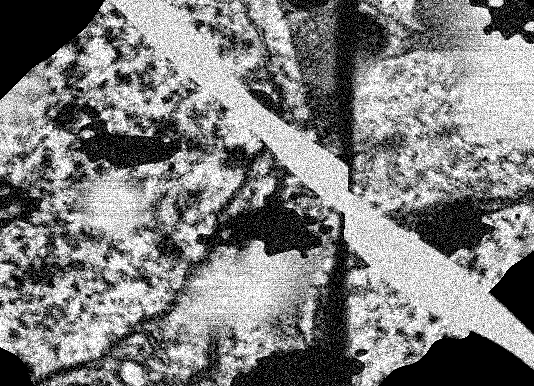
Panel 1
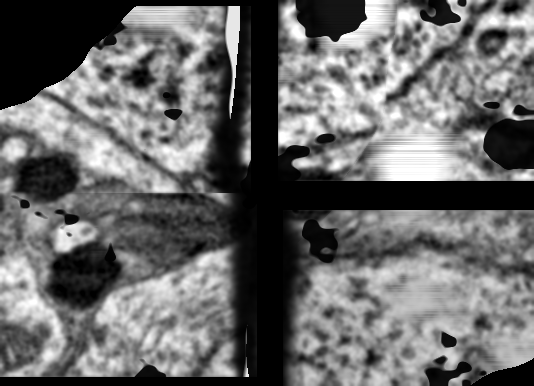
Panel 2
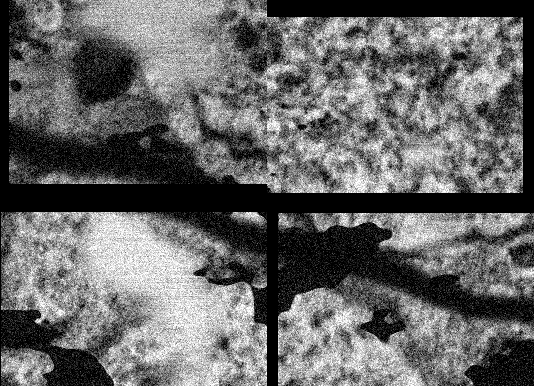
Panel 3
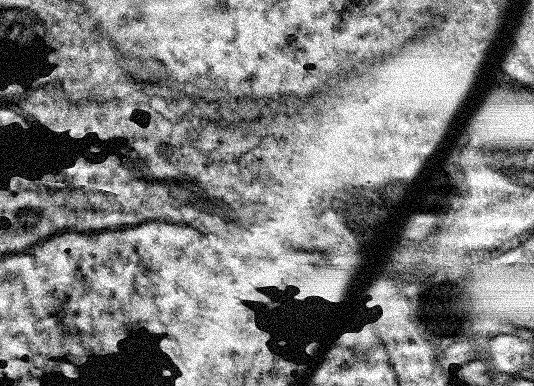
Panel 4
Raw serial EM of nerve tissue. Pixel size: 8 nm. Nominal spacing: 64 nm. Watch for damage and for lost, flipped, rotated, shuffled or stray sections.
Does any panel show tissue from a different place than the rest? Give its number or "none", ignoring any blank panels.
none

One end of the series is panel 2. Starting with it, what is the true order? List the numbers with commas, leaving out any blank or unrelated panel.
2, 3, 4, 1

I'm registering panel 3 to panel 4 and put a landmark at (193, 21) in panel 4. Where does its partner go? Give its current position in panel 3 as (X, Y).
(323, 375)

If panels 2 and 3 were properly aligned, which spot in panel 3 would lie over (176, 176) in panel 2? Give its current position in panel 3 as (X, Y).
(206, 130)

